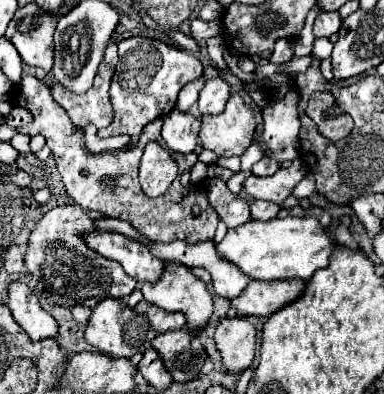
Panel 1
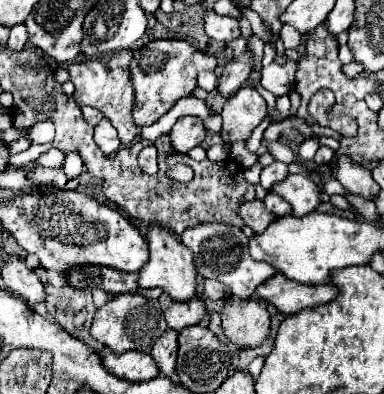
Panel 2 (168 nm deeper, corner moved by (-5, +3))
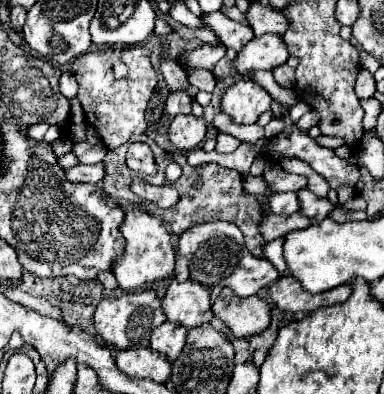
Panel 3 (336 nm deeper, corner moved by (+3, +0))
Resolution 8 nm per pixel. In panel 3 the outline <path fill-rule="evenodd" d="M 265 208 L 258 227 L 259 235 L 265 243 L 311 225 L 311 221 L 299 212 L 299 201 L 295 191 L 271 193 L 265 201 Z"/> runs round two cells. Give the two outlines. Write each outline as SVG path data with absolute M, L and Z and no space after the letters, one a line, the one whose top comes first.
M295 191L271 193L265 201L265 208L279 216L291 216L299 212L299 201Z
M266 210L259 222L259 235L265 240L265 243L272 242L276 238L286 236L288 232L308 228L311 221L303 216L301 212L291 214L291 216L279 216L272 211Z

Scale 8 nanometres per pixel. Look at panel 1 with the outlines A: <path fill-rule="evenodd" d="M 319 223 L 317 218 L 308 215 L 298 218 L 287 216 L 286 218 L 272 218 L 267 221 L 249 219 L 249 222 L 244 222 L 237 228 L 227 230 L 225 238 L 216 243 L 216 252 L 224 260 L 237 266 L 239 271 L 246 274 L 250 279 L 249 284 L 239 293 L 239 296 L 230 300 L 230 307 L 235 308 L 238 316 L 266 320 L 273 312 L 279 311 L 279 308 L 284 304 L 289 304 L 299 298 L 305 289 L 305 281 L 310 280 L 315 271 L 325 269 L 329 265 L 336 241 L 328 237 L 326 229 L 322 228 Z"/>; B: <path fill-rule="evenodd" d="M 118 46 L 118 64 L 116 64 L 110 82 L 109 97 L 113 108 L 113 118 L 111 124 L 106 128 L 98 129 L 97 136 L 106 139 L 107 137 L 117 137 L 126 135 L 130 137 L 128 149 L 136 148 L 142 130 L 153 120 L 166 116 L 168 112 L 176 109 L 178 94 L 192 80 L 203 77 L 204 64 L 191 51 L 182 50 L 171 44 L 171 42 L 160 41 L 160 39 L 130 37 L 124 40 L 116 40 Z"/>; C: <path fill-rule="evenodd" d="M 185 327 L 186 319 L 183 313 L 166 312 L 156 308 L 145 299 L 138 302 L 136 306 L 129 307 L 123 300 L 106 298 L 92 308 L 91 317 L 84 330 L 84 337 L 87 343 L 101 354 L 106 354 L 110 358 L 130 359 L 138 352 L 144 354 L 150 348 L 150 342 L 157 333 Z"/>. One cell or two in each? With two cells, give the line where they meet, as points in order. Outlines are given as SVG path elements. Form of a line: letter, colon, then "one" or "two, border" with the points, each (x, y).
A: two, border (250, 279), (300, 278), (304, 281)
B: one
C: two, border (131, 309), (140, 313), (158, 332)

